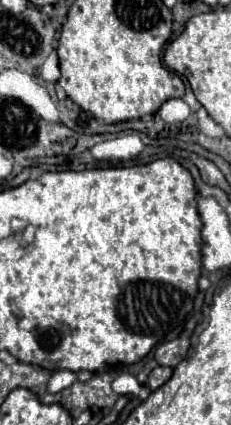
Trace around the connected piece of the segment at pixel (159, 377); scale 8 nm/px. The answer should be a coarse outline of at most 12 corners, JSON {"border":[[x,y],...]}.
{"border":[[156,367],[148,377],[148,387],[154,391],[164,385],[172,369]]}

